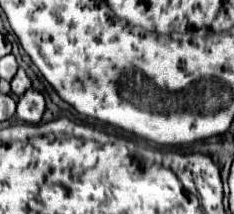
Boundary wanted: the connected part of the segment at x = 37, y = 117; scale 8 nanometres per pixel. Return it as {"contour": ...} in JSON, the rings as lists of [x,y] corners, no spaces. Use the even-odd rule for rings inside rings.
{"contour":[[[28,89],[20,99],[18,99],[18,107],[16,107],[16,117],[22,119],[24,123],[36,125],[42,121],[46,103],[40,91],[36,89]]]}

